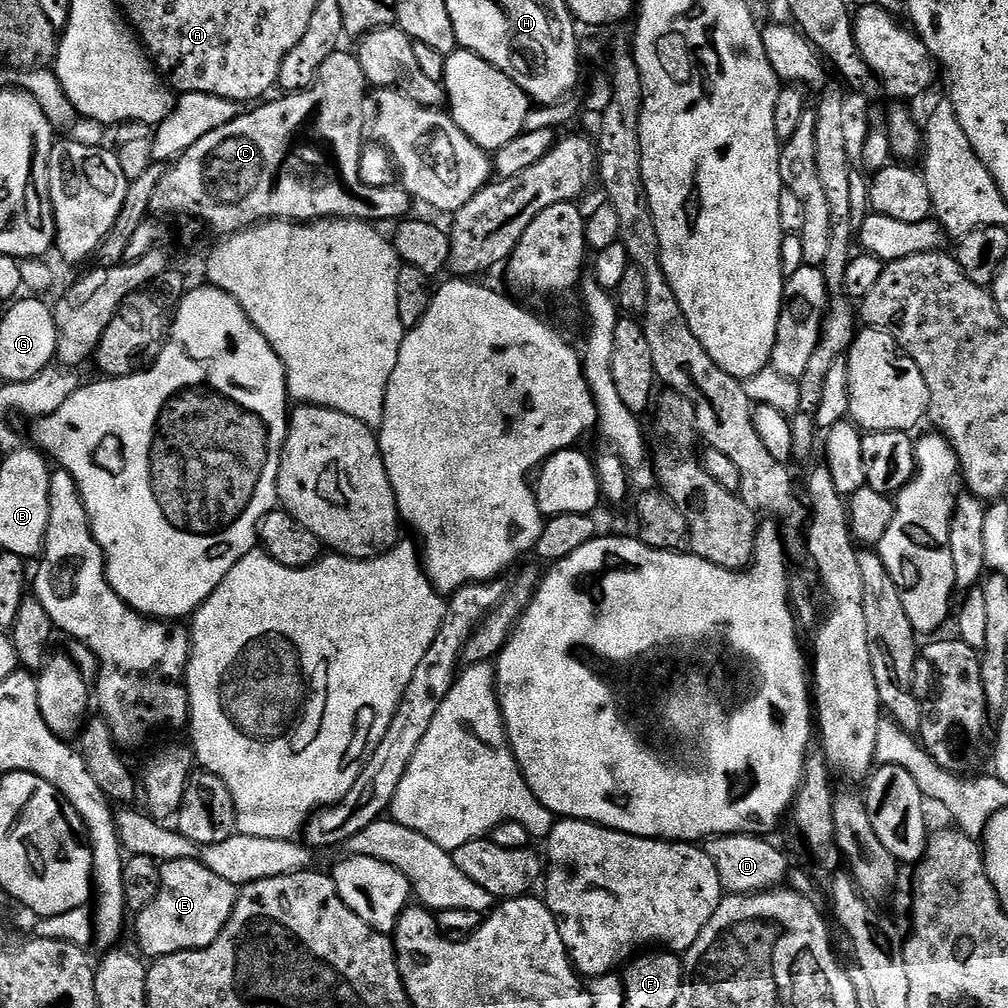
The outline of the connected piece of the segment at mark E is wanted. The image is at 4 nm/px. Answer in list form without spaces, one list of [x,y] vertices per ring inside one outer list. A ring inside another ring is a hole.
[[[199,859],[161,863],[160,889],[154,902],[134,916],[139,951],[155,958],[210,946],[226,926],[237,895],[235,885],[214,874]]]

